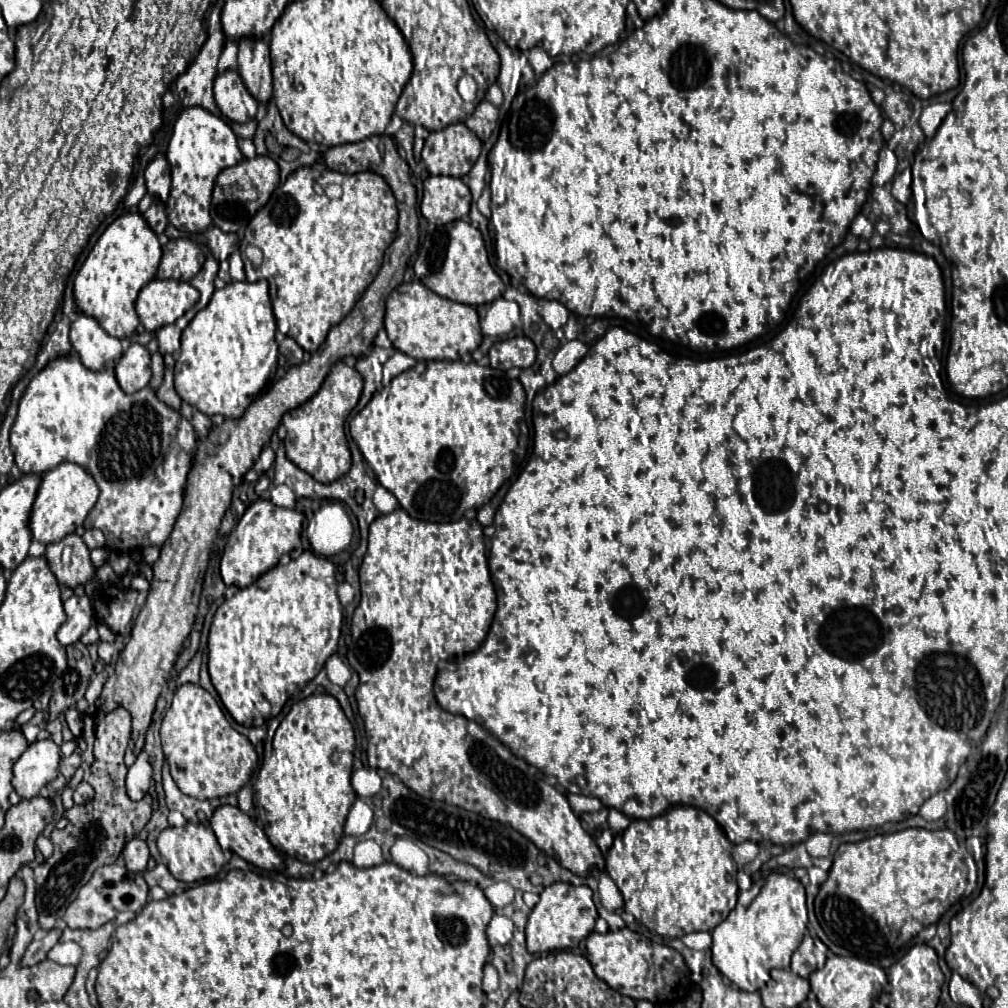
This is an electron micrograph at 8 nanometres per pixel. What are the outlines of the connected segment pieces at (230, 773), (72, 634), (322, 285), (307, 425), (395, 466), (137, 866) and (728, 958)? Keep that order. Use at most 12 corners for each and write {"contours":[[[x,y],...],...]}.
{"contours":[[[185,683],[161,741],[185,795],[237,793],[259,763],[203,687]],[[87,595],[63,603],[67,621],[57,631],[61,645],[71,645],[95,623]],[[301,167],[241,241],[277,330],[317,351],[381,269],[397,201]],[[339,361],[283,415],[287,457],[321,483],[351,467],[363,377]],[[419,361],[349,433],[413,519],[453,523],[525,459],[523,385]],[[127,841],[123,859],[129,871],[143,873],[149,861],[147,843]],[[771,873],[713,929],[713,963],[761,991],[807,929],[805,887]]]}

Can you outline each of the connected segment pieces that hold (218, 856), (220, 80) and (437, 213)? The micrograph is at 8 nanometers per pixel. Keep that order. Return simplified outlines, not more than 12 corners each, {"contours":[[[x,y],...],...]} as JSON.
{"contours":[[[187,823],[157,837],[171,875],[215,877],[225,863],[213,829]],[[235,69],[215,79],[215,101],[235,123],[257,115],[259,101]],[[457,177],[423,183],[421,213],[443,225],[463,219],[471,191]]]}

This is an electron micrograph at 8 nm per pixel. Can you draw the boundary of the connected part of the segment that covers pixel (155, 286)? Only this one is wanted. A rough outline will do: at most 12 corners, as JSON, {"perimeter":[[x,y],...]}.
{"perimeter":[[153,279],[135,307],[155,333],[197,301],[187,281]]}

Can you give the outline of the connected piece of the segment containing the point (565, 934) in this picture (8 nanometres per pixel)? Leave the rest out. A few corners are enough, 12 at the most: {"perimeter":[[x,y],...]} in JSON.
{"perimeter":[[587,885],[545,887],[525,927],[527,951],[569,949],[593,933]]}

